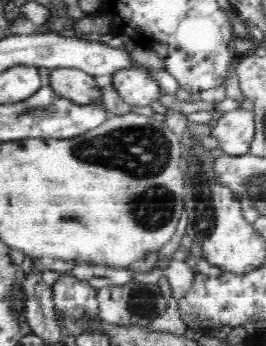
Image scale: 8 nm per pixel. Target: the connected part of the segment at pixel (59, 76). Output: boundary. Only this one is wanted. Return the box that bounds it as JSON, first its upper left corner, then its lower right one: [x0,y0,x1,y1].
[50,68,103,106]

